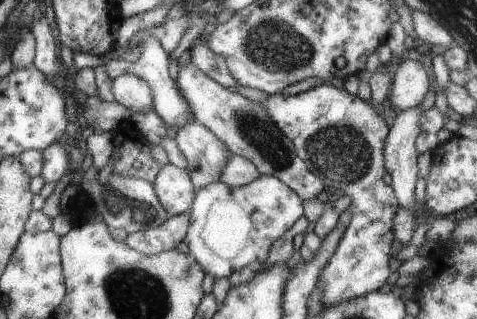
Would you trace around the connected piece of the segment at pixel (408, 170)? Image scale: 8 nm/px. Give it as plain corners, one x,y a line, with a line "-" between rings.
417,106
398,111
383,142
383,167
385,172
390,174
390,186
396,197
397,204
400,207
412,210
415,200
414,182
416,182
418,176
416,173
416,157
418,154
415,151
415,138
421,129
419,118
422,113

